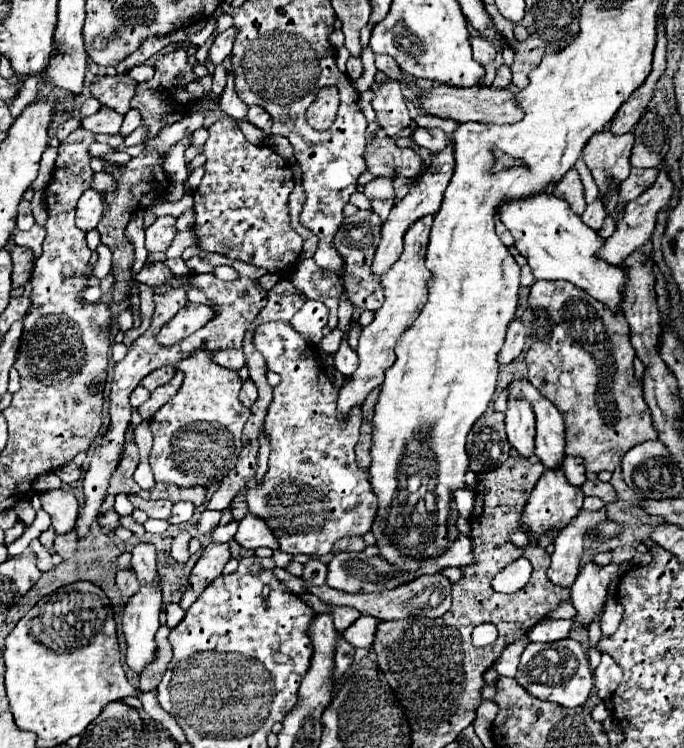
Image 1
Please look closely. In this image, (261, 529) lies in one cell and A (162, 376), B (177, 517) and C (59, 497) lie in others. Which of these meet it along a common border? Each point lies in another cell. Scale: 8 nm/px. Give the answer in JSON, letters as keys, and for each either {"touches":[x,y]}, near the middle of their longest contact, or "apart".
{"A":"apart","B":"apart","C":"apart"}

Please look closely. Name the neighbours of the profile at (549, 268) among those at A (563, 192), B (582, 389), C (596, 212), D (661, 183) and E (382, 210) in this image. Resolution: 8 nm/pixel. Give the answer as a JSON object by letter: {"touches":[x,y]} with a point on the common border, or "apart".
{"A":{"touches":[565,201]},"B":{"touches":[581,289]},"C":{"touches":[587,225]},"D":{"touches":[603,260]},"E":"apart"}

